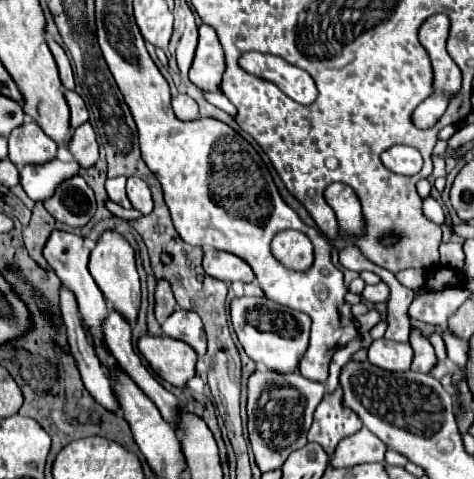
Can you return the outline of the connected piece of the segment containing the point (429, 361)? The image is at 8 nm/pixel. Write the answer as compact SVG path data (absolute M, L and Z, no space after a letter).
M411 329L411 335L409 335L409 343L415 351L415 359L413 359L413 365L411 369L413 371L419 371L419 373L429 373L429 369L435 365L435 351L433 351L433 345L429 343L429 339L419 331L419 329Z

